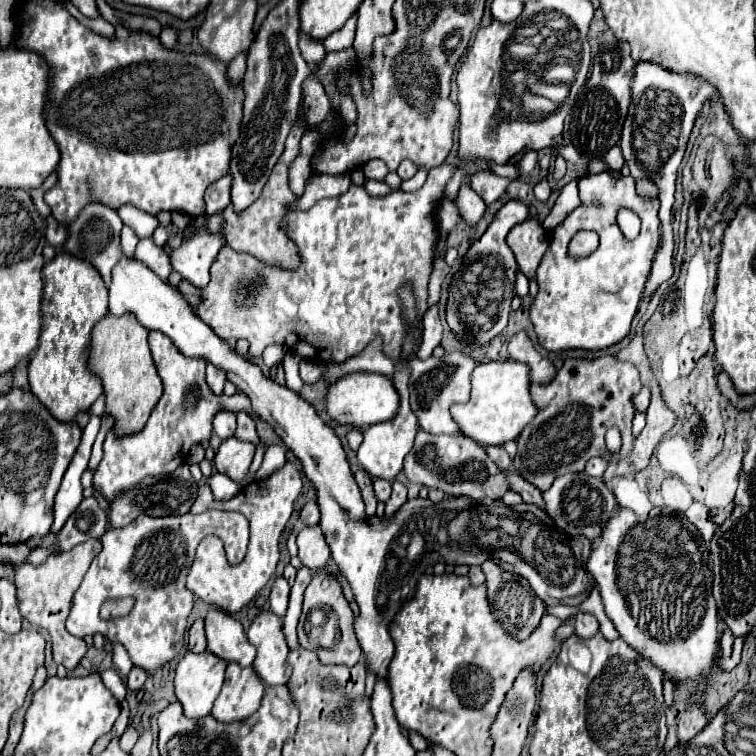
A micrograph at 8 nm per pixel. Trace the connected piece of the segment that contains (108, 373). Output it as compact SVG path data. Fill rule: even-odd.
M107 312L91 330L91 370L103 380L105 410L113 416L115 432L119 436L139 432L151 416L151 410L163 394L161 378L147 346L147 328L143 328L133 314L113 316Z

